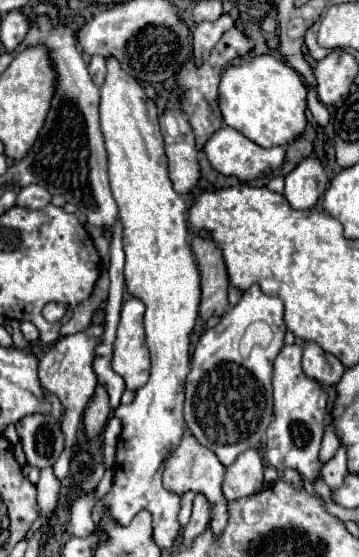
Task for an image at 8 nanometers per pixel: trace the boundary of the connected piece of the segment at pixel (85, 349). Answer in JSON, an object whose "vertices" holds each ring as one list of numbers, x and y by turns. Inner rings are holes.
{"vertices":[[95,323,95,325,89,325,85,331,81,331,77,335,61,337,53,345,53,349,39,363,39,383,41,383,41,387,45,391,49,391,49,393,55,393,63,403,65,447,59,459,57,459,54,469,55,476,61,482,69,478,70,456,73,447,79,441,77,435,79,435,79,427,81,427,81,415,83,415,83,409,85,409,87,401,91,399,91,395,93,395,93,391,97,387,97,379,95,379,91,363,93,363,93,349,95,349,101,333,103,333,103,325]]}

